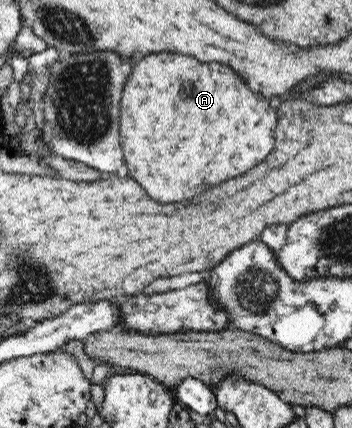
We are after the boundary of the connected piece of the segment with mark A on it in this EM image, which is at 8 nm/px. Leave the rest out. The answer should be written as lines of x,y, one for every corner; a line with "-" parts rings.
153,53
149,56
137,58
132,65
131,74
127,78
123,94
120,100
120,145
123,149
124,162
129,168
129,176
133,180
137,180
145,192
161,204
169,204
169,202
181,202
181,200
191,200
197,194
229,180
235,178
247,170
251,170
253,166
257,166
259,162
263,162
263,158
269,156
269,152
273,150
273,136
275,136
275,126
277,126
277,114
275,110
269,106
269,100
265,100
259,94
253,94
249,90
249,86
225,64
217,64
217,62
197,62
191,56
179,53

